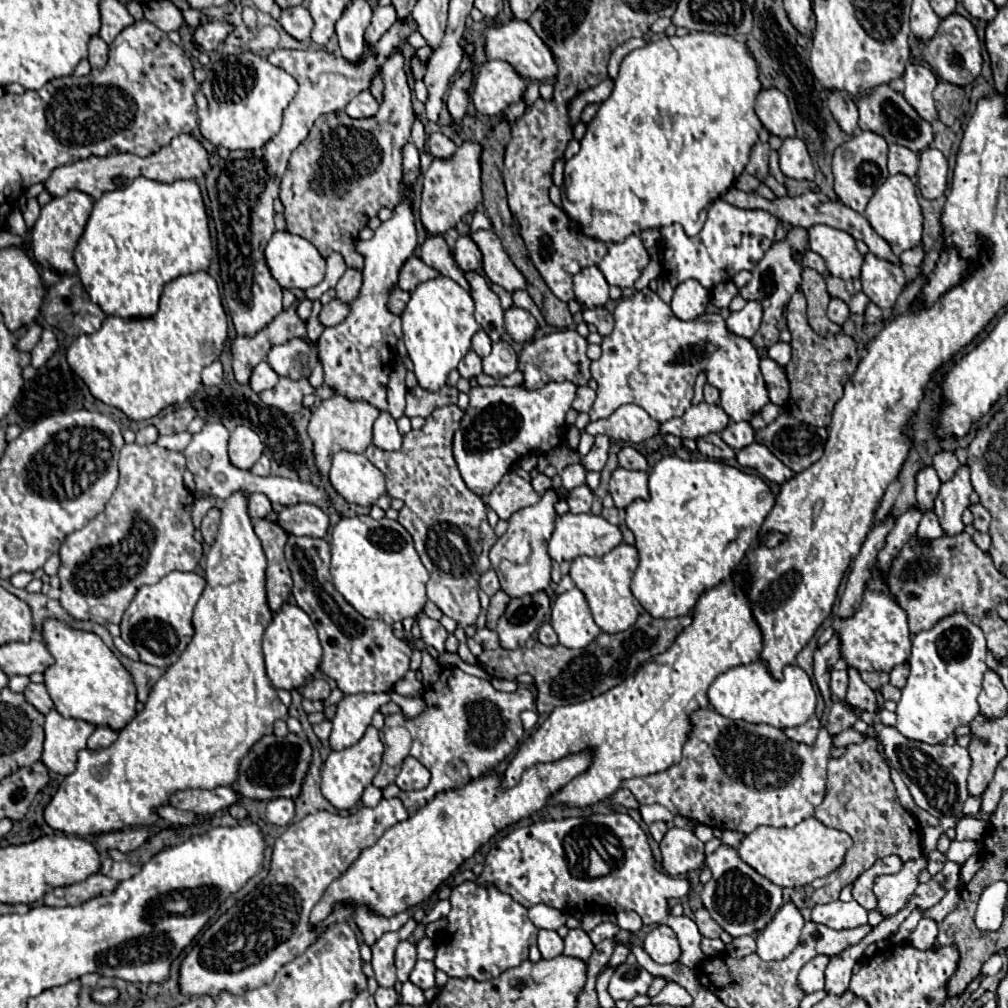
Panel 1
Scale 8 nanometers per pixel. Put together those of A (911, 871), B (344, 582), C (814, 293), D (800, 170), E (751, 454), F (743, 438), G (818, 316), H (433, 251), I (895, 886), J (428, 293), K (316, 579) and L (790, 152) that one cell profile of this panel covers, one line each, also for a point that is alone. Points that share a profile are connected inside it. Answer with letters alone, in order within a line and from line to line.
A I
B
C G
D L
E
F
H
J
K

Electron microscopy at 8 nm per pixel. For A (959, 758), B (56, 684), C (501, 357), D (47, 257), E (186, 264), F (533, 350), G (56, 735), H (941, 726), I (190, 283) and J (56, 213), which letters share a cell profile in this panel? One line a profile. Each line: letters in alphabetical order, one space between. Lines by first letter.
A
B
C
D J
E
F
G
H
I

